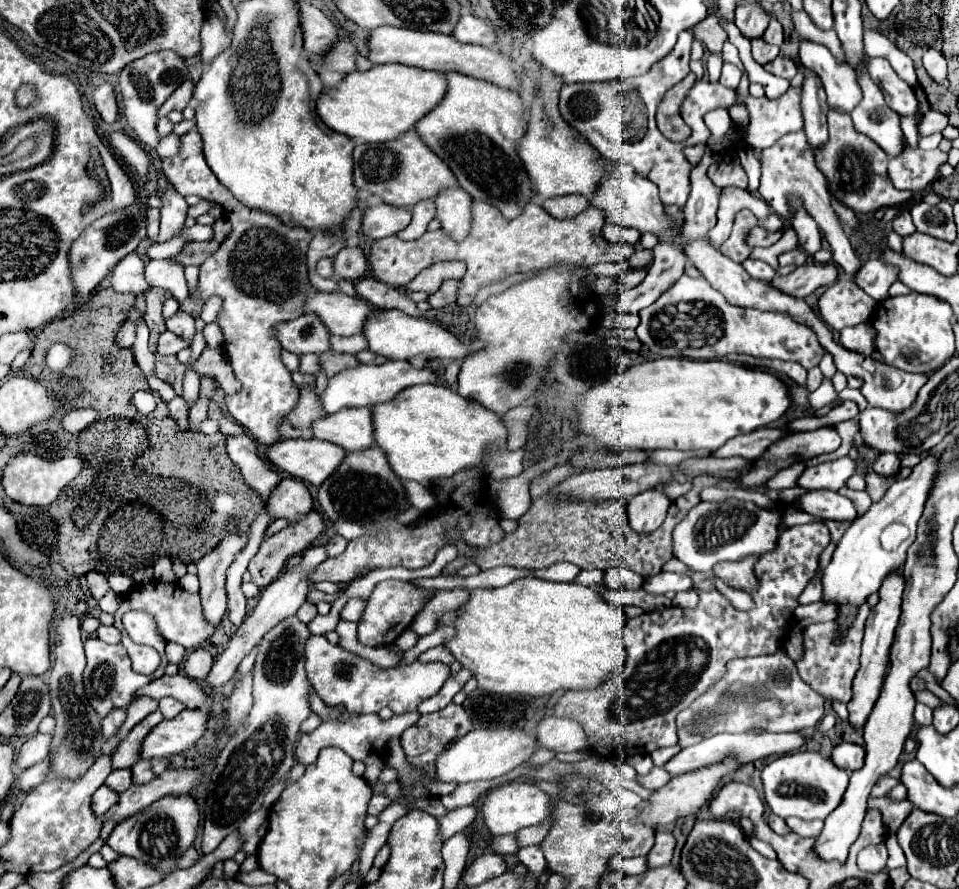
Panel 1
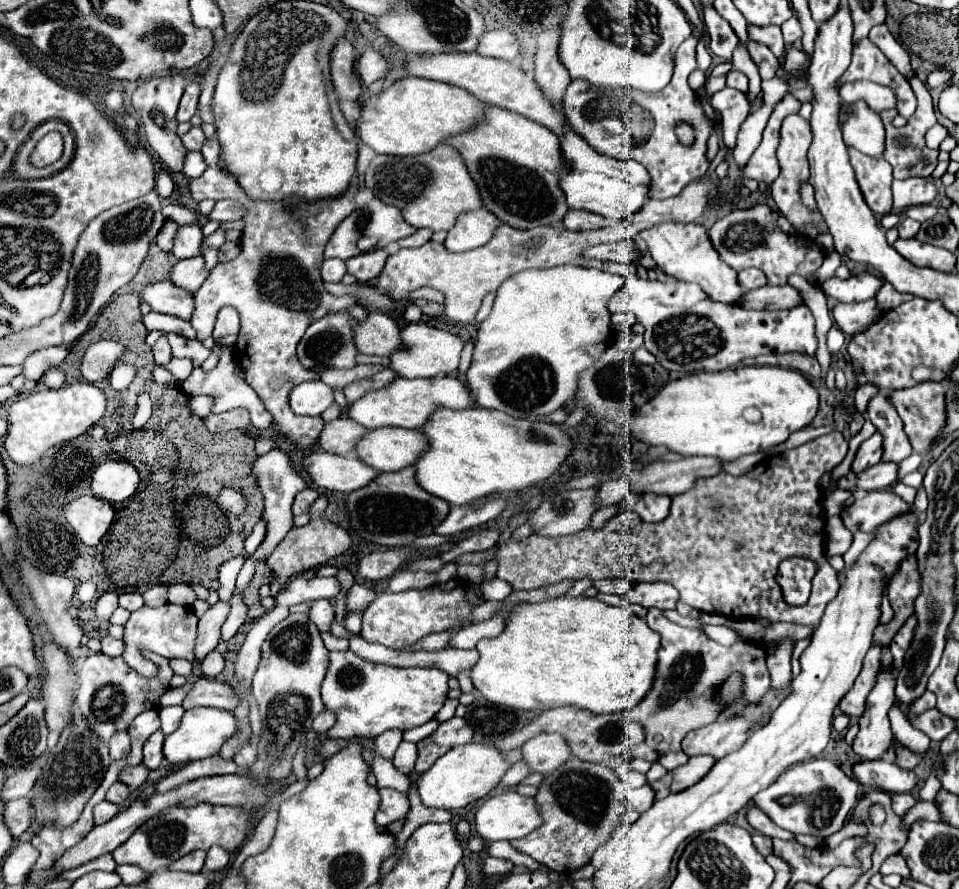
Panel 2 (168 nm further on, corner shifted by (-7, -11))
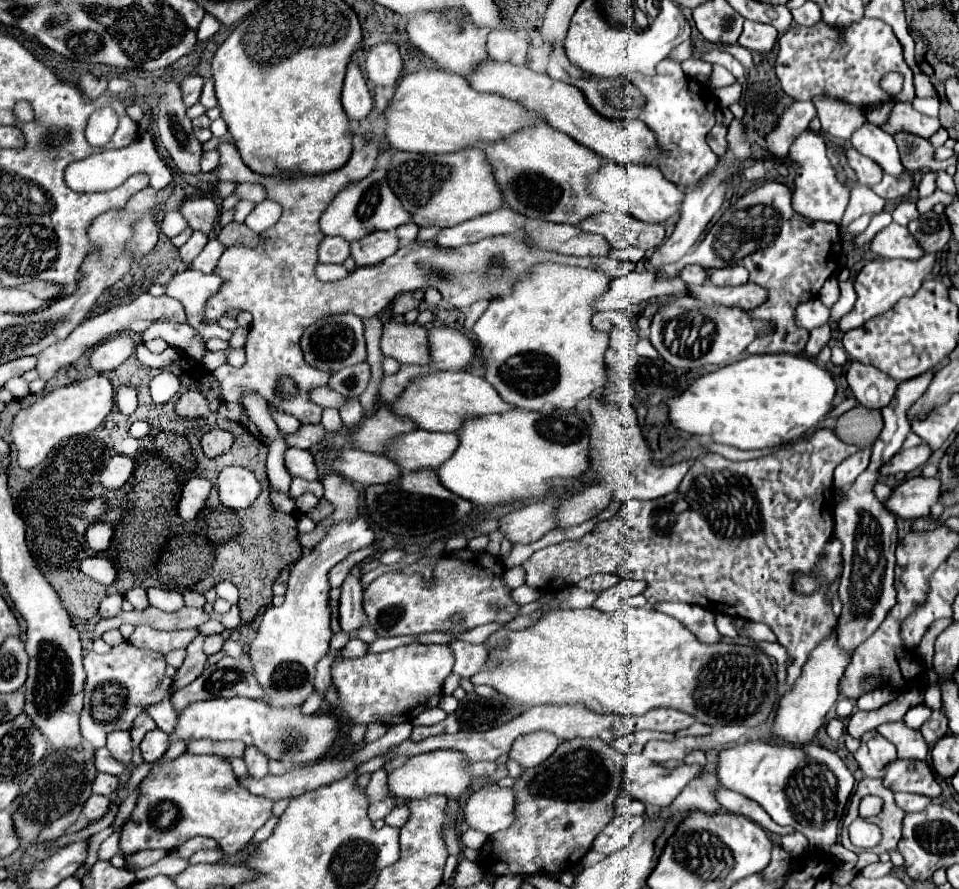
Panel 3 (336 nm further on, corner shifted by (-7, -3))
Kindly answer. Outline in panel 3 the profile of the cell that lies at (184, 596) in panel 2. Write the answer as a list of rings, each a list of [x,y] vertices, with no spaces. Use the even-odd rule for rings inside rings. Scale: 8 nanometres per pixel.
[[[184,591],[182,597],[184,597],[184,605],[186,607],[202,607],[206,603],[204,595],[198,593],[198,591]]]

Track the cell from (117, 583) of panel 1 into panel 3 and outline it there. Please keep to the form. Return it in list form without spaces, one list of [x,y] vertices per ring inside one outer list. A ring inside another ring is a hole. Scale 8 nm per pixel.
[[[136,587],[136,589],[130,589],[126,595],[124,595],[126,601],[132,603],[134,609],[146,609],[148,607],[148,597],[146,597],[146,591]]]

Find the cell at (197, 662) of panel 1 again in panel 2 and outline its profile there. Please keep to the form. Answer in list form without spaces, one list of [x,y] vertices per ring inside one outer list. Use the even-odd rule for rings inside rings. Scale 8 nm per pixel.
[[[210,651],[206,655],[206,659],[200,663],[200,667],[202,667],[202,673],[206,677],[216,677],[224,669],[224,657],[218,651]]]

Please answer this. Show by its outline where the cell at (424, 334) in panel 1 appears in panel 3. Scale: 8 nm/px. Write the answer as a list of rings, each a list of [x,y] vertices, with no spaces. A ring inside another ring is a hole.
[[[450,327],[428,329],[430,371],[460,371],[474,357],[472,341]]]

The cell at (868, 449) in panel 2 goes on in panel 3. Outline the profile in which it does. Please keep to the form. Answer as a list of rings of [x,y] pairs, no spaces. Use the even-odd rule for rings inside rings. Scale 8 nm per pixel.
[[[864,447],[864,449],[858,449],[854,455],[850,455],[848,459],[844,459],[836,471],[834,471],[834,487],[836,489],[844,489],[846,485],[854,483],[856,477],[866,471],[868,463],[870,463],[870,447]]]

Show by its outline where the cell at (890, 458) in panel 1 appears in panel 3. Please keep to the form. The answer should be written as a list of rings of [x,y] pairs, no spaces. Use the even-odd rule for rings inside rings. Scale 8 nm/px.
[[[858,361],[850,363],[846,377],[858,403],[868,409],[884,409],[890,405],[894,389],[898,387],[898,383],[892,377],[886,377],[880,369],[872,369],[870,365],[862,365]]]

